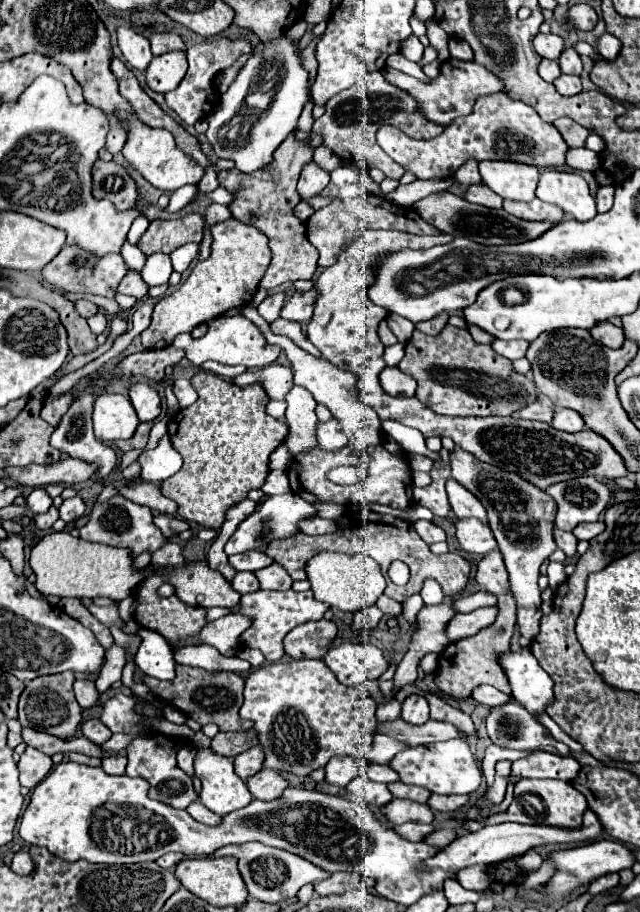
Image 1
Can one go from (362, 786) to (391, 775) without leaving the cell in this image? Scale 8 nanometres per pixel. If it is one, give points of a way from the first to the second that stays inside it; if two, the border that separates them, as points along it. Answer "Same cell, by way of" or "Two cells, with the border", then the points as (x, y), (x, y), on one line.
Two cells, with the border (363, 773), (366, 774), (371, 780), (374, 780), (375, 782), (382, 782), (388, 785)

